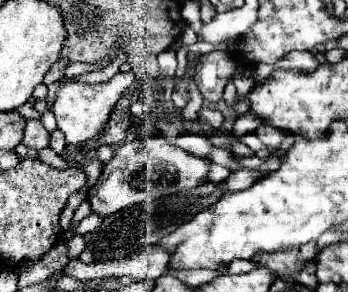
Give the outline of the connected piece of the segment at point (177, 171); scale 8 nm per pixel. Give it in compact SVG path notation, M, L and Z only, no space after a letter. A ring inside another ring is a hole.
M135 139L119 145L113 153L113 159L103 167L103 173L97 181L97 187L91 187L89 203L91 209L97 211L101 217L107 217L111 213L117 213L129 205L153 201L159 197L167 197L173 193L179 193L183 189L191 189L201 185L203 177L207 175L209 161L201 157L193 157L179 147L173 145L159 145L157 157L147 147L145 139Z

